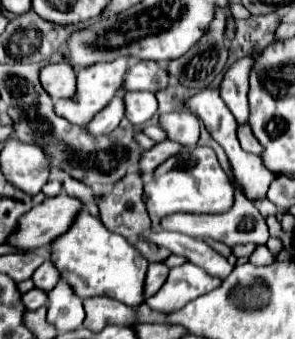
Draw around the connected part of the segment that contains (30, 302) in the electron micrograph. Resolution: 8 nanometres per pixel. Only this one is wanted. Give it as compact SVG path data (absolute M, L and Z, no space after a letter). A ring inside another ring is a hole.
M33 288L33 290L29 290L29 292L23 294L23 306L27 310L33 310L33 308L43 306L43 304L47 304L47 294L45 292L39 292L37 288Z

